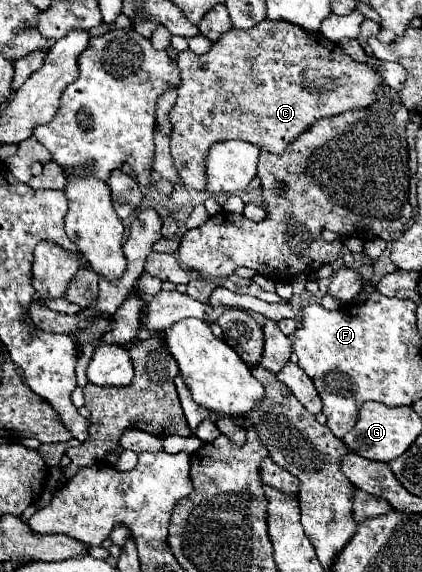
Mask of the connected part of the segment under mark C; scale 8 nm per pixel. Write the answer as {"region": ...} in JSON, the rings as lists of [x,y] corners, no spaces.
{"region":[[[269,18],[249,30],[233,28],[225,32],[207,54],[199,56],[191,50],[179,52],[177,64],[183,82],[177,88],[177,102],[169,112],[173,124],[171,156],[183,184],[199,192],[205,190],[205,156],[209,146],[227,140],[247,140],[273,154],[281,154],[293,140],[309,130],[313,122],[347,110],[369,108],[377,100],[377,88],[383,86],[383,78],[377,72],[349,58],[339,44],[327,40],[323,34],[309,34],[295,24]]]}

